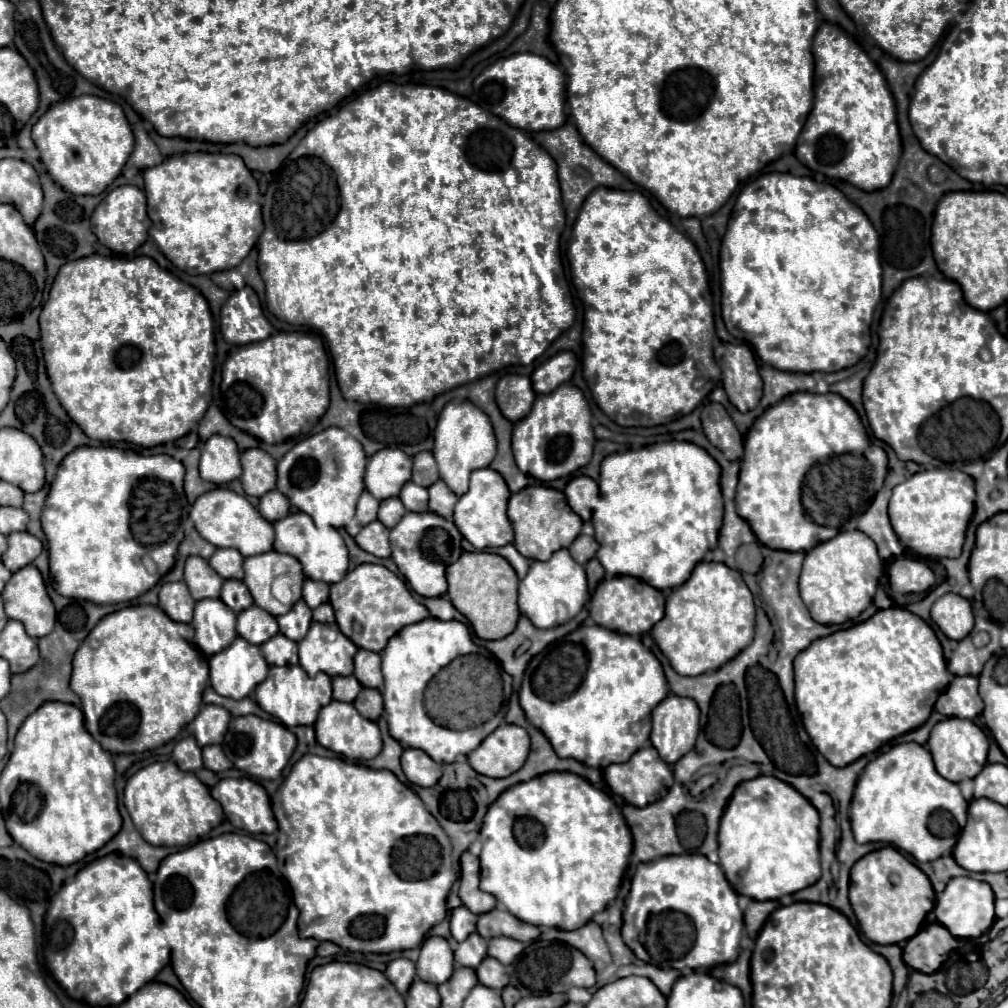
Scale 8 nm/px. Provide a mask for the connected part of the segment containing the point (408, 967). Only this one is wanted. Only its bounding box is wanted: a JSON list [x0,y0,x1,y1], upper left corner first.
[386,958,416,994]

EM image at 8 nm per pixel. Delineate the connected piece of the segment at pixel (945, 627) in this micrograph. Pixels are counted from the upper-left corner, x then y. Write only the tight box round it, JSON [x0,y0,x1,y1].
[930,594,974,640]

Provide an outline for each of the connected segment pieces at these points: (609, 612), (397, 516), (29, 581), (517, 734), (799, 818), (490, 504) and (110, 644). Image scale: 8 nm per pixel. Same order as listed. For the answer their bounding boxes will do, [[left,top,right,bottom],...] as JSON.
[[590,576,664,634],[378,498,406,528],[2,564,56,638],[468,724,530,778],[718,776,820,900],[454,468,514,550],[70,606,208,754]]

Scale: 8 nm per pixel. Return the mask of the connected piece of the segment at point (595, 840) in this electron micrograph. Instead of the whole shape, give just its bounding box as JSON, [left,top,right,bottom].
[480,772,633,930]

